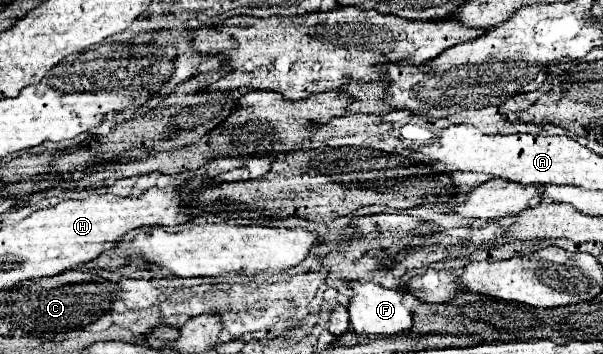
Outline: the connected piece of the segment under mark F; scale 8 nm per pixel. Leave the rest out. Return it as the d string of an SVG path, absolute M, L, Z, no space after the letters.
M345 280L345 286L353 292L349 298L349 322L357 334L373 334L373 336L387 336L387 334L405 334L411 330L411 309L419 301L410 293L399 290L387 290L375 282L361 282L361 280Z

